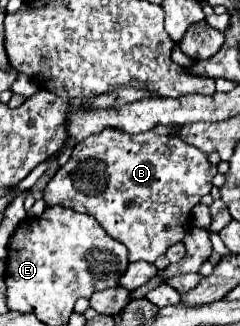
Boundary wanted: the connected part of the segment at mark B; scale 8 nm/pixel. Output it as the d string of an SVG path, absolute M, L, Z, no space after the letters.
M157 126L155 130L147 130L147 134L123 134L123 130L103 130L103 134L93 134L91 138L85 138L83 142L79 142L73 152L71 152L71 158L65 166L61 166L57 170L57 174L51 178L51 182L45 186L43 190L43 200L47 204L47 208L51 206L65 206L65 208L71 208L71 210L77 210L77 212L85 212L85 214L91 214L97 222L101 222L101 226L107 230L107 234L119 242L123 242L129 250L129 260L131 262L137 262L137 260L145 260L145 262L155 262L159 256L163 256L167 252L169 246L177 244L183 240L185 232L189 230L189 224L191 224L191 210L193 206L199 204L199 200L211 192L213 188L213 176L217 174L217 166L213 166L207 158L207 154L203 154L199 148L195 146L189 146L187 142L183 142L183 138L179 138L179 130L181 126Z

